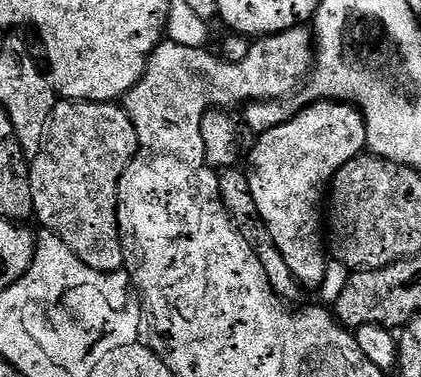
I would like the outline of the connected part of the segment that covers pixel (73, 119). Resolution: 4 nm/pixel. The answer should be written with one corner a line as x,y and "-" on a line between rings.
58,100
50,114
40,152
33,155
30,162
34,218
42,221
43,231
60,236
79,260
96,272
113,274
123,269
122,237
118,231
118,185
137,151
136,128
121,105

